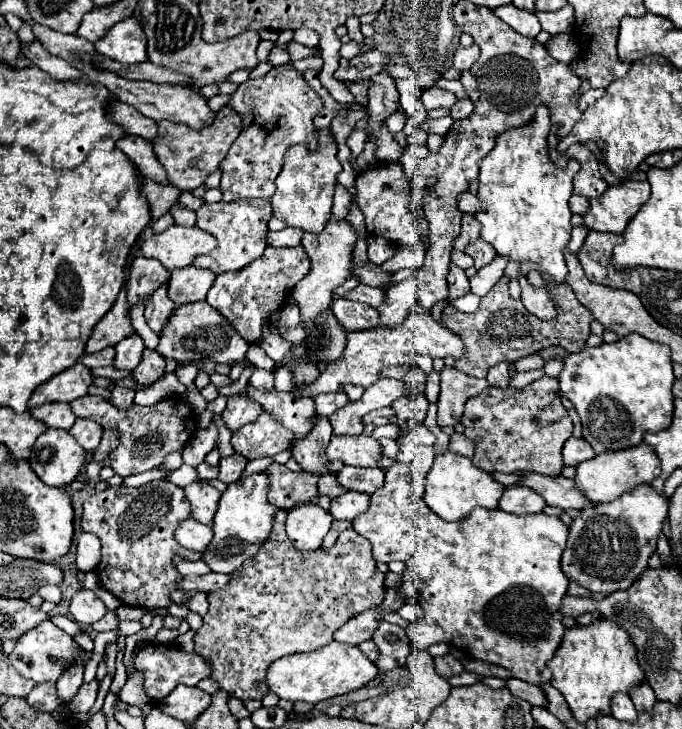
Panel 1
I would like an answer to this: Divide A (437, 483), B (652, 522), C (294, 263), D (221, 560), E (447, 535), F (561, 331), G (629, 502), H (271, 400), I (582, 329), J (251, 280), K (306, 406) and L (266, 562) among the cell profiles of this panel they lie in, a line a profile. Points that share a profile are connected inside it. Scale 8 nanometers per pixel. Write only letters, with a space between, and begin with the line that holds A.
A
B G
C J
D
E
F I
H K
L

